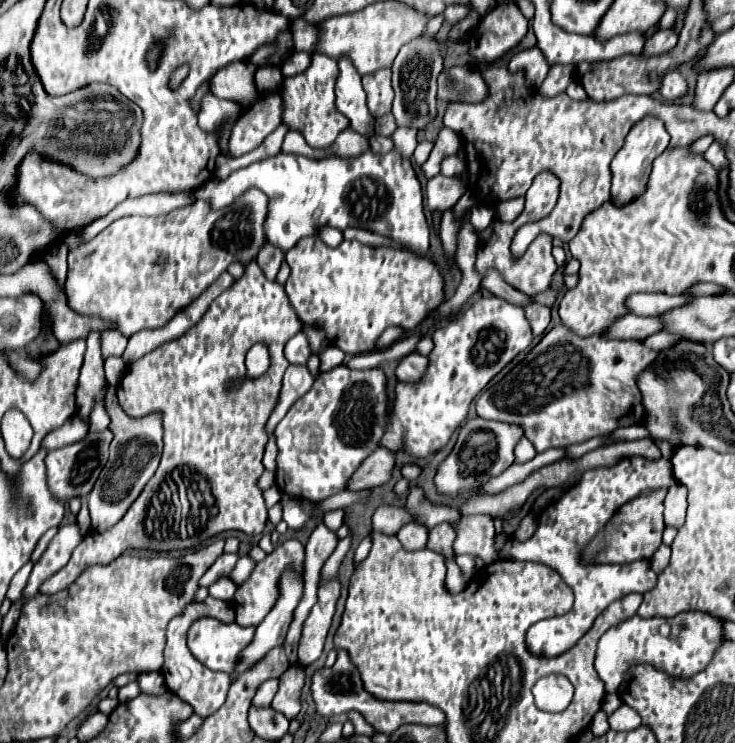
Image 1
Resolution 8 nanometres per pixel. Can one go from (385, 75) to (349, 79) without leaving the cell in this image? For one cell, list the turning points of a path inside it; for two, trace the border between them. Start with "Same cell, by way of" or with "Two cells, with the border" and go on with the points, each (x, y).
Two cells, with the border (363, 77), (363, 88), (367, 93), (367, 106), (369, 107), (370, 115), (373, 115), (376, 119)

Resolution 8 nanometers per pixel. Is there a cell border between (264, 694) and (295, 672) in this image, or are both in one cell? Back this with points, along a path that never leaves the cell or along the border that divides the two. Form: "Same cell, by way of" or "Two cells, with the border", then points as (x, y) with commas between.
Two cells, with the border (271, 707), (273, 698), (275, 697), (275, 694), (277, 694), (279, 689), (279, 679)

